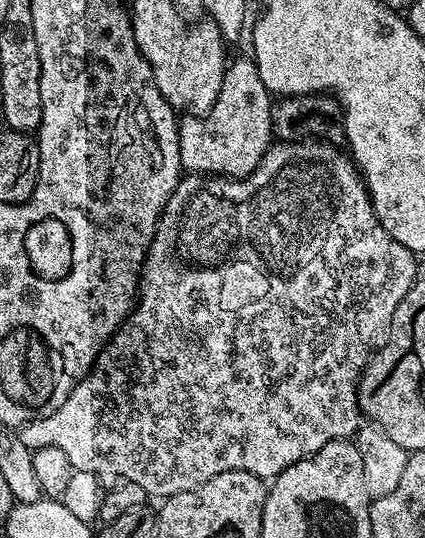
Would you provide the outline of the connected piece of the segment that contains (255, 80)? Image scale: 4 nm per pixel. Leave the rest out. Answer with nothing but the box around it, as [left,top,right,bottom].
[177,56,275,178]

